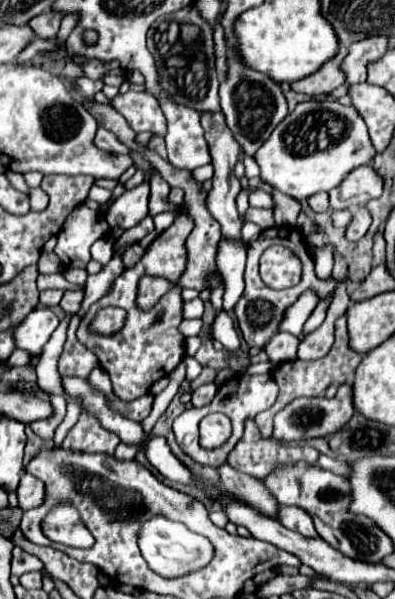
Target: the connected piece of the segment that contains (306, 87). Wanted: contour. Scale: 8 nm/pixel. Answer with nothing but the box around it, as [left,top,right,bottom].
[291,47,349,95]

